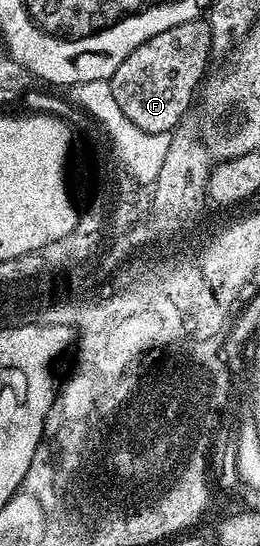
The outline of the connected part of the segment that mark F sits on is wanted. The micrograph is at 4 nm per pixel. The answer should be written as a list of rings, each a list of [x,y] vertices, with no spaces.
[[[200,18],[181,22],[181,26],[173,26],[169,30],[161,30],[161,34],[153,34],[111,76],[113,98],[117,98],[117,106],[134,122],[149,134],[174,132],[184,123],[187,111],[192,111],[197,89],[208,75],[207,59],[212,59],[211,28],[206,19]]]

